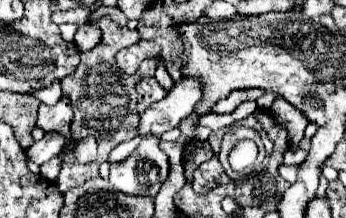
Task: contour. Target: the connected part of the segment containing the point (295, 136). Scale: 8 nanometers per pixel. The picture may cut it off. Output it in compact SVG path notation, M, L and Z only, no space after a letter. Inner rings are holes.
M281 96L275 98L275 102L273 102L273 106L271 106L271 112L275 112L273 118L287 128L290 147L297 149L299 140L303 138L305 126L309 124L307 118L305 118L295 106L291 106L289 102L285 102Z

